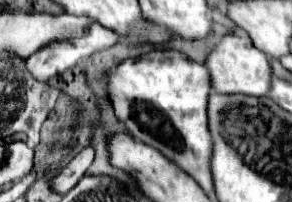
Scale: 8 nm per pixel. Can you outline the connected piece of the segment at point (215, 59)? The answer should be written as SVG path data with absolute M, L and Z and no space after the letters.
M237 34L225 36L211 50L207 58L207 68L211 72L213 90L217 94L245 94L245 96L255 96L255 98L263 98L269 94L269 86L273 80L271 62L261 50L253 46L249 36L237 36Z

